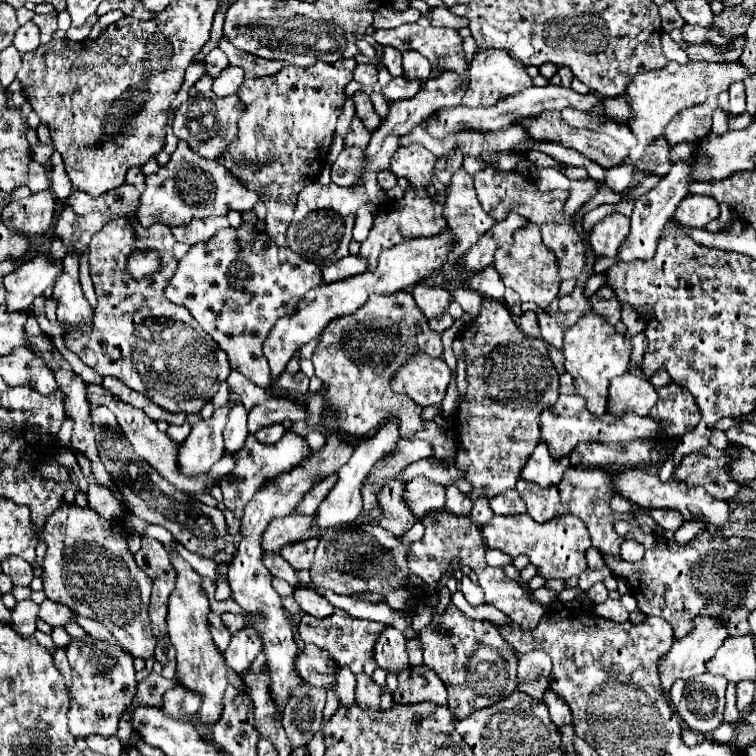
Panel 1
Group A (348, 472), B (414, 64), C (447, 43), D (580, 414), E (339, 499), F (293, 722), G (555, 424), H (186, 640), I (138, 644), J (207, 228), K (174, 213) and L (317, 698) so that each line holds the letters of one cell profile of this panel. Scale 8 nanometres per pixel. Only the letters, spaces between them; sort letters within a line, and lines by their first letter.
A E
B
C
D G
F L
H
I
J
K

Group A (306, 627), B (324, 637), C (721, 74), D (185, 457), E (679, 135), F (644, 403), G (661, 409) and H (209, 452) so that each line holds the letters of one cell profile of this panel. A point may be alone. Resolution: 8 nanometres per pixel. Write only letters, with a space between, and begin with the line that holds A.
A B
C
D H
E
F
G

